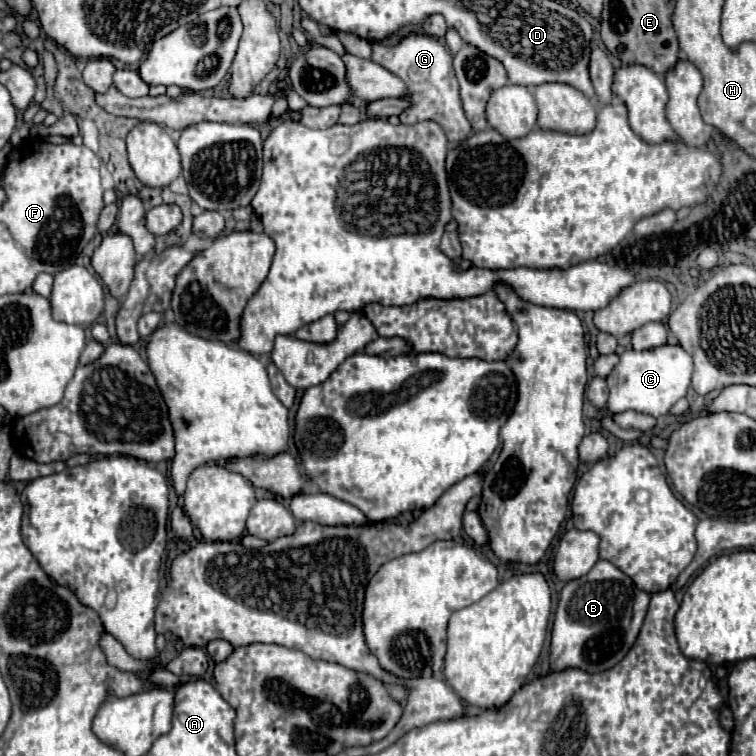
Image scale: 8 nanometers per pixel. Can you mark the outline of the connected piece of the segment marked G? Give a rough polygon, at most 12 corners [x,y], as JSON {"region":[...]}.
{"region":[[430,35],[374,43],[370,59],[398,75],[402,123],[436,121],[448,141],[472,133],[452,53]]}

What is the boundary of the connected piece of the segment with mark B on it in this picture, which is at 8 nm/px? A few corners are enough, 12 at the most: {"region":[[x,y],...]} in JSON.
{"region":[[600,559],[560,591],[550,671],[612,669],[650,593]]}

